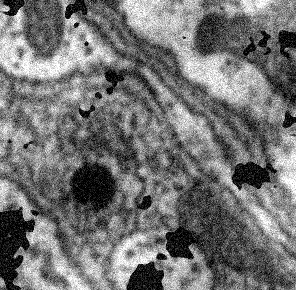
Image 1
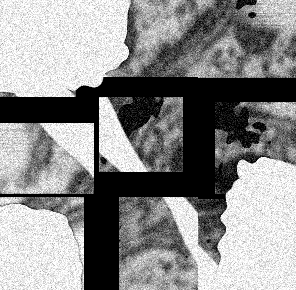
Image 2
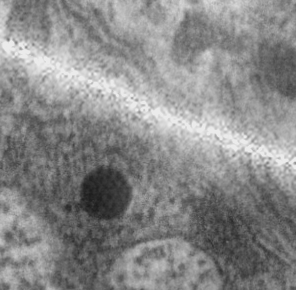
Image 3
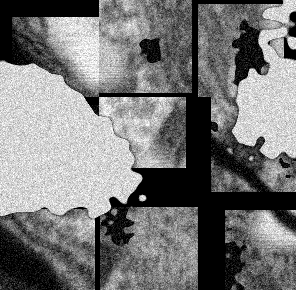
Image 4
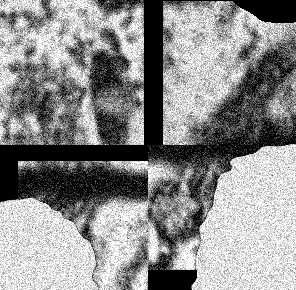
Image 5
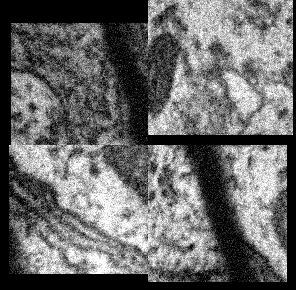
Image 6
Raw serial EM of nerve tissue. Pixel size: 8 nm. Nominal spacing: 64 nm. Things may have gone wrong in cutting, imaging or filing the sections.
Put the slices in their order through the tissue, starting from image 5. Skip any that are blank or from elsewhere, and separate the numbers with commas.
5, 6, 2, 4, 3, 1

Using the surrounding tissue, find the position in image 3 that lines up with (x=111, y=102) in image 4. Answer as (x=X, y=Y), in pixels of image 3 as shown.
(x=125, y=7)

